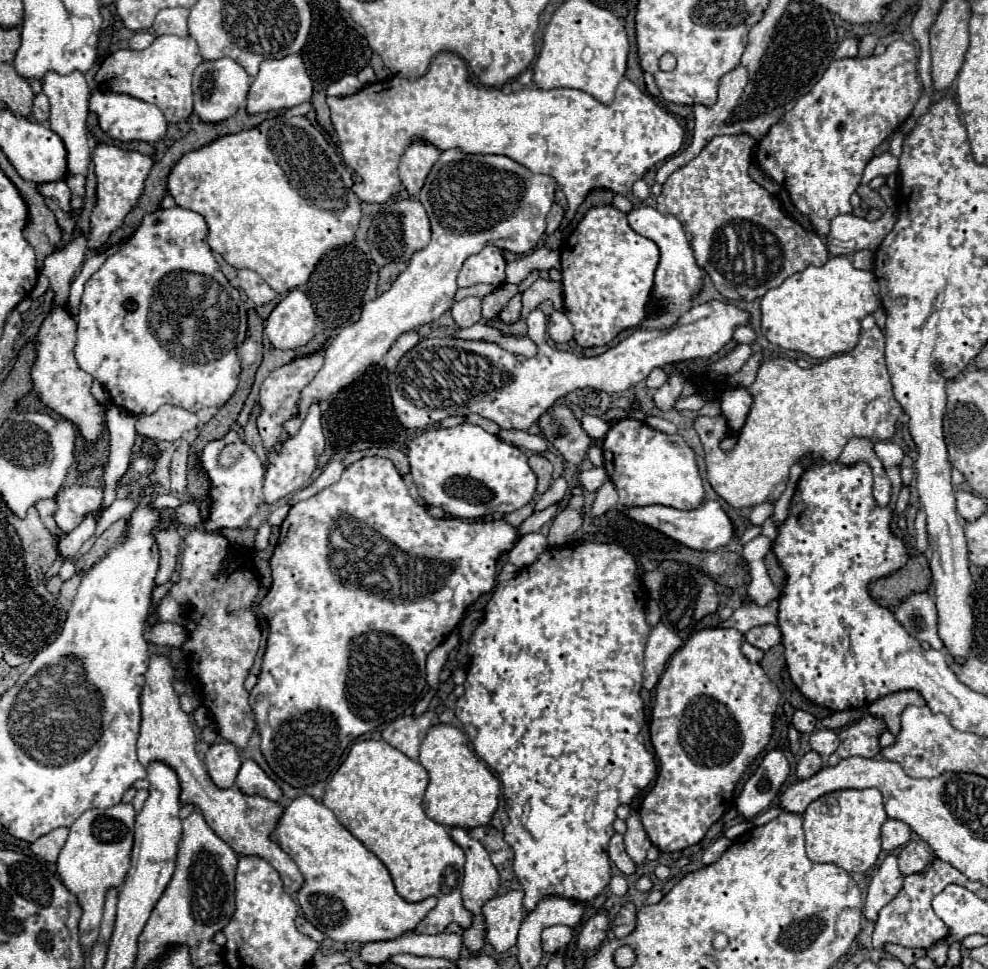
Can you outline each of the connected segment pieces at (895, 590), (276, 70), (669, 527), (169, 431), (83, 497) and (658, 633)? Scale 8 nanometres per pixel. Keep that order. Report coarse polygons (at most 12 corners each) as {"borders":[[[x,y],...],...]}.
{"borders":[[[922,553],[896,573],[868,585],[872,599],[892,609],[904,595],[928,589]],[[300,55],[266,59],[246,111],[290,109],[312,99]],[[718,501],[680,511],[664,505],[630,507],[678,543],[716,551],[734,537]],[[164,405],[136,417],[136,431],[154,441],[176,441],[198,425],[198,415]],[[72,485],[56,495],[64,533],[102,505],[102,489]],[[658,623],[646,643],[644,687],[654,689],[682,639]]]}

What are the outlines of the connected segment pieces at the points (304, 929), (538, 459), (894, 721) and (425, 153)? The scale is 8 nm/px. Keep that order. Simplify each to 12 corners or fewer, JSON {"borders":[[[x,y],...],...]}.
{"borders":[[[296,917],[300,933],[322,943],[324,935],[304,917]],[[542,455],[530,457],[530,467],[538,477],[536,493],[548,491],[552,463]],[[918,691],[890,693],[868,705],[868,713],[896,735],[908,705],[924,705]],[[414,141],[400,159],[404,189],[418,195],[440,151]]]}

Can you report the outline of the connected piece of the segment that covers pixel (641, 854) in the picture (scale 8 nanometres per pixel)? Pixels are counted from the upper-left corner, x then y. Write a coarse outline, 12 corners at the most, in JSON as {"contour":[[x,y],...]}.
{"contour":[[638,811],[626,819],[624,847],[636,865],[646,861],[650,839]]}

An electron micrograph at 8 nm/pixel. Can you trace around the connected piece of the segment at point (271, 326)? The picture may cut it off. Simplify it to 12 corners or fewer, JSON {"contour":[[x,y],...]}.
{"contour":[[290,291],[264,331],[276,349],[314,337],[316,313],[306,293]]}

